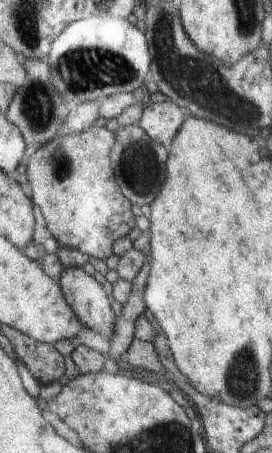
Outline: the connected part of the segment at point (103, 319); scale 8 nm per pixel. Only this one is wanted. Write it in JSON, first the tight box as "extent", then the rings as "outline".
{"extent":[59,268,118,341],"outline":[[[66,268],[59,281],[65,299],[75,310],[76,315],[94,331],[100,332],[108,341],[116,338],[118,314],[108,300],[104,286],[90,276],[84,268]]]}

